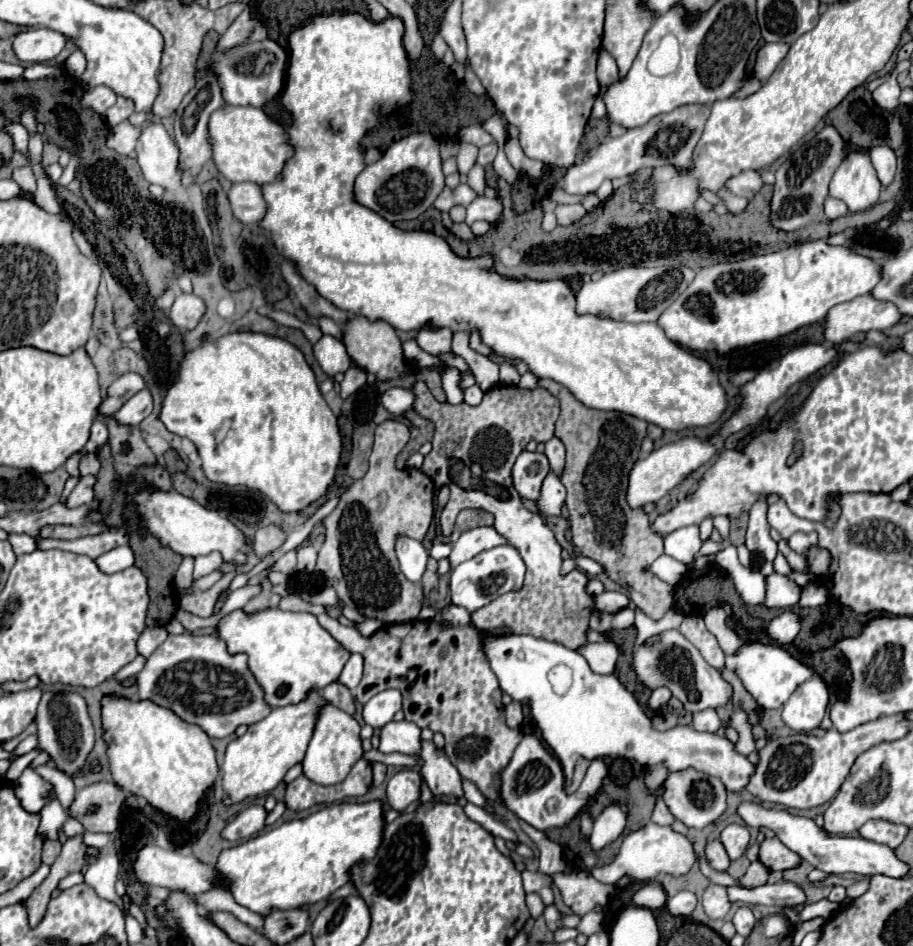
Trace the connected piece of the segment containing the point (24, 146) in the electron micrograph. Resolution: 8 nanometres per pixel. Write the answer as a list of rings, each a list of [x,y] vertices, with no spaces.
[[[8,123],[6,131],[14,139],[14,149],[20,151],[22,155],[28,155],[28,131],[26,131],[26,127],[20,123]]]

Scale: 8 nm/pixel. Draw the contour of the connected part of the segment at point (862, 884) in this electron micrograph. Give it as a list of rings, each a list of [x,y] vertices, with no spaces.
[[[863,877],[860,881],[854,883],[854,885],[851,885],[846,889],[847,896],[852,897],[852,899],[860,897],[862,893],[865,893],[868,890],[869,882],[869,877]]]

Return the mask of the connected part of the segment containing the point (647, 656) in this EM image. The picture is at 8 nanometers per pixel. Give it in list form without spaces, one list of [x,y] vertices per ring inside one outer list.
[[[670,629],[660,633],[660,639],[652,645],[638,645],[632,651],[632,669],[638,677],[638,683],[648,687],[650,691],[658,687],[668,687],[672,695],[684,705],[686,711],[696,713],[708,707],[720,707],[732,697],[730,685],[720,677],[720,671],[710,667],[702,653],[678,631]]]

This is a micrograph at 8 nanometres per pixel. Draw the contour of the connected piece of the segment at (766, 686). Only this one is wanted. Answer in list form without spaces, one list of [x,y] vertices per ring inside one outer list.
[[[752,643],[742,647],[734,655],[726,655],[726,667],[732,669],[748,689],[748,693],[756,699],[756,703],[762,709],[778,709],[782,707],[792,691],[804,683],[804,679],[812,677],[812,669],[802,665],[798,659],[794,659],[788,651],[784,651],[778,645],[762,645],[762,643]]]

